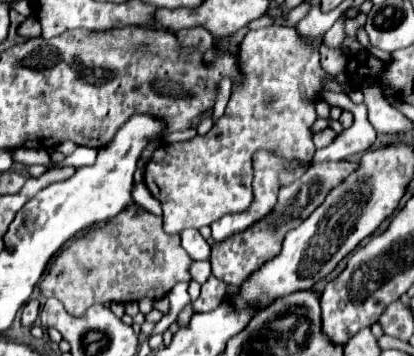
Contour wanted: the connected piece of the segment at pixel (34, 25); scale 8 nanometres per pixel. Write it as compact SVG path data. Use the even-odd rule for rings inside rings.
M28 16L28 20L18 28L18 34L26 36L26 38L40 36L40 24L38 24L38 20L34 20L34 16Z

